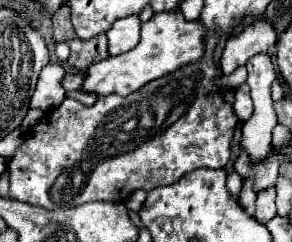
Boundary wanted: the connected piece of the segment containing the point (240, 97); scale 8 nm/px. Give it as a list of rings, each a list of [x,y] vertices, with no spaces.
[[[241,84],[237,90],[235,90],[235,104],[233,104],[233,110],[237,114],[239,120],[249,120],[253,116],[253,100],[249,96],[249,88],[247,84]]]

